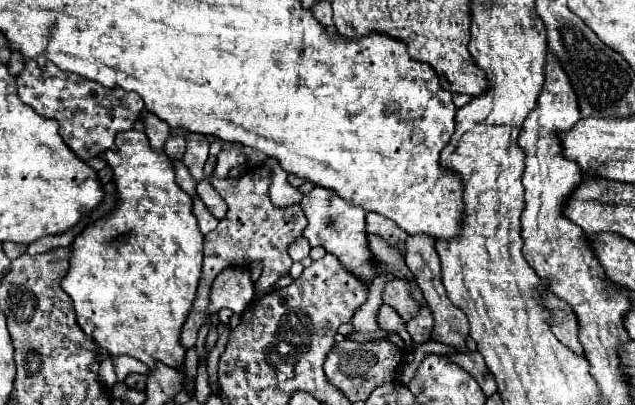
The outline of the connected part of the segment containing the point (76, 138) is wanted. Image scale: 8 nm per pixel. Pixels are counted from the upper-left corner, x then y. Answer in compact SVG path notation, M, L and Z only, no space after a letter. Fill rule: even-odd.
M33 59L25 61L25 67L17 77L17 87L19 87L19 97L25 105L33 107L37 113L45 117L53 117L59 121L61 127L59 133L63 141L83 161L99 157L103 151L111 149L115 135L133 129L133 123L137 121L143 109L141 97L133 91L123 91L121 87L105 89L99 83L81 79L79 75L45 77L43 69Z

